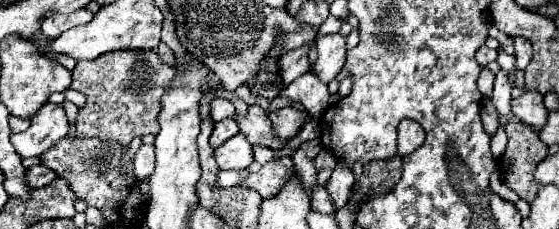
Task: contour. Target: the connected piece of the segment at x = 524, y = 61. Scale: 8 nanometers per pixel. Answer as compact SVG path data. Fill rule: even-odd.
M515 38L513 40L513 46L515 46L515 58L517 58L517 68L525 68L533 56L533 50L531 50L531 42L527 38Z

